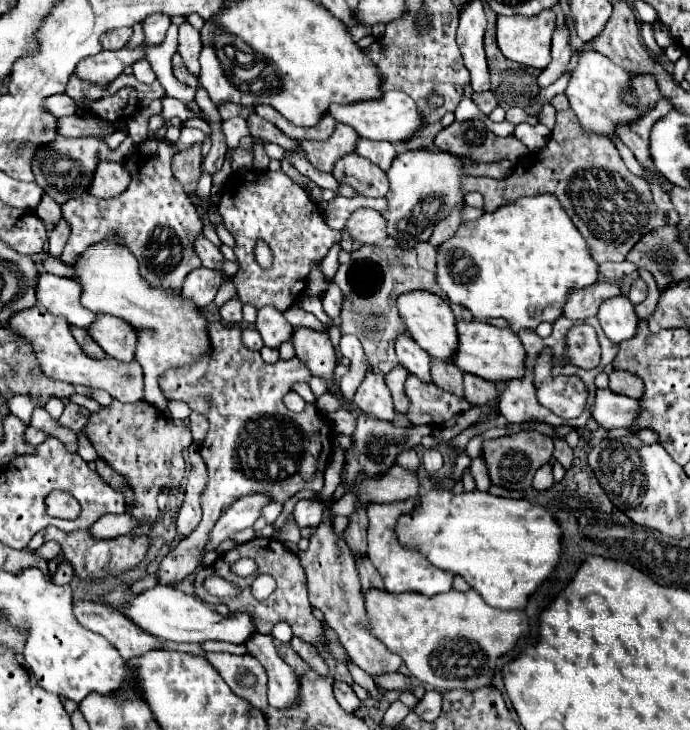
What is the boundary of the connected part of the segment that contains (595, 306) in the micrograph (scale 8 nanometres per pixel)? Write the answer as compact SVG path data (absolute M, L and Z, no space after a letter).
M595 282L585 290L573 290L569 302L565 304L565 316L569 320L585 320L589 316L597 316L601 302L621 294L621 288L611 282Z

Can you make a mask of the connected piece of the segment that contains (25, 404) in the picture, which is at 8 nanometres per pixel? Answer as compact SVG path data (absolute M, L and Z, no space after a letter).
M13 396L13 398L7 402L7 406L9 406L9 410L11 410L13 416L17 416L25 426L29 426L29 422L31 422L31 412L33 412L33 408L35 408L35 404L33 404L33 400L31 400L29 396Z

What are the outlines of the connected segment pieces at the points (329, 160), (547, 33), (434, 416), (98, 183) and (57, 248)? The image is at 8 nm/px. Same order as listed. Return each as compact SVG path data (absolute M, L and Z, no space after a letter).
M337 124L335 132L329 140L325 140L325 142L311 142L311 140L301 142L299 154L303 158L307 158L317 170L333 172L333 166L339 158L355 152L357 140L359 140L359 134L351 126Z
M543 10L537 16L499 16L497 44L505 58L543 70L551 62L551 34L555 30L555 12Z
M411 374L407 376L405 390L409 398L409 422L413 426L439 426L471 408L465 398L449 394L435 384L423 384Z
M101 162L101 166L97 166L97 174L93 176L89 194L93 194L95 198L115 198L127 190L129 182L131 174L123 164Z
M61 220L51 232L49 232L49 254L53 258L59 258L63 248L65 248L65 242L69 238L69 226L65 220Z

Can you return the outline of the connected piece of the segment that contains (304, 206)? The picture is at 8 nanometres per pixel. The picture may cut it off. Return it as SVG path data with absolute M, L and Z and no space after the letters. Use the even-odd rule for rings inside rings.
M283 170L233 174L223 186L223 198L217 208L225 220L225 228L235 238L233 250L241 264L241 270L233 276L237 298L241 304L251 304L257 310L275 306L279 312L285 312L291 308L303 296L311 266L321 262L331 246L341 240L341 232L325 224L319 206ZM259 240L271 248L273 264L269 268L261 268L255 260L253 250Z

